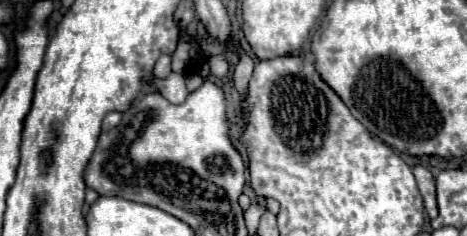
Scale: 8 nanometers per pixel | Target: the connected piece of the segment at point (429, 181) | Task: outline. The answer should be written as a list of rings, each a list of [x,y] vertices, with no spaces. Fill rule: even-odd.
[[[415,165],[413,167],[413,175],[417,179],[417,185],[419,185],[419,191],[421,191],[421,197],[423,197],[423,205],[425,205],[425,211],[431,219],[437,217],[437,201],[435,201],[435,177],[431,175],[429,169],[421,167],[421,165]]]

